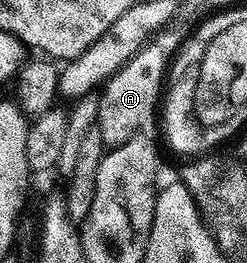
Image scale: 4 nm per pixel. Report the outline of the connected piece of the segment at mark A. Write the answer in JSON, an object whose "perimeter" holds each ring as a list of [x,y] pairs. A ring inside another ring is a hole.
{"perimeter":[[[147,43],[106,80],[99,93],[97,122],[104,146],[124,145],[144,128],[143,124],[154,113],[156,116],[157,106],[160,104],[161,94],[165,89],[165,74],[168,69],[169,53],[166,53],[159,45]]]}

